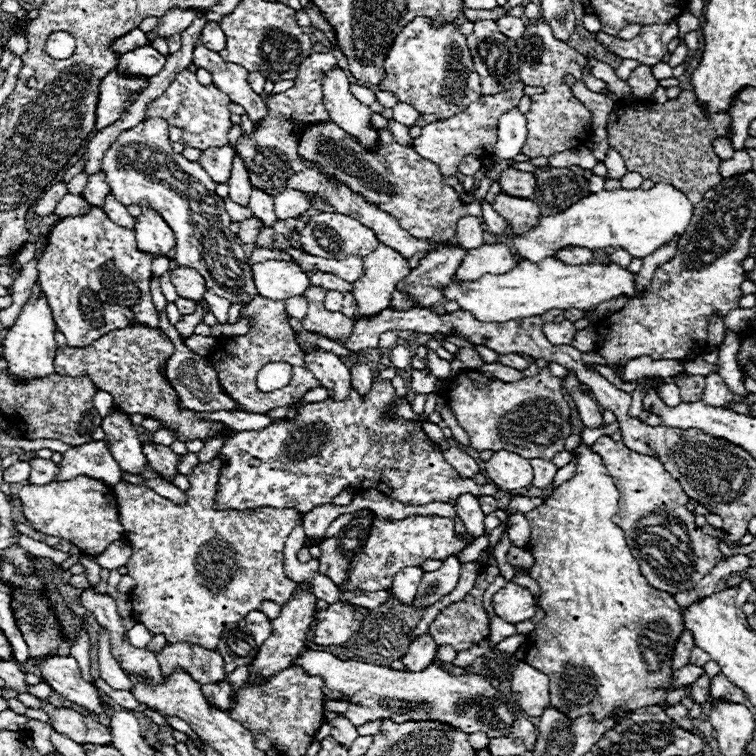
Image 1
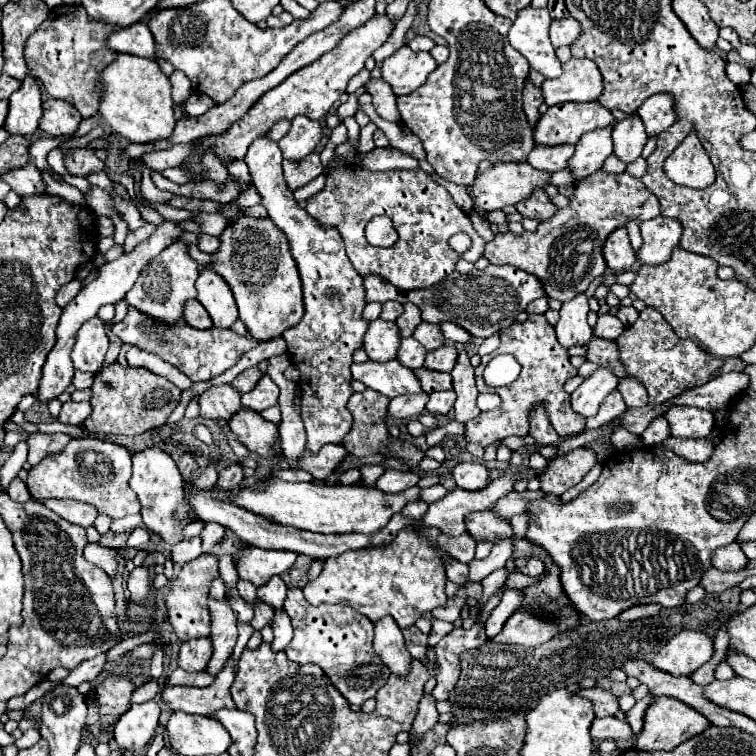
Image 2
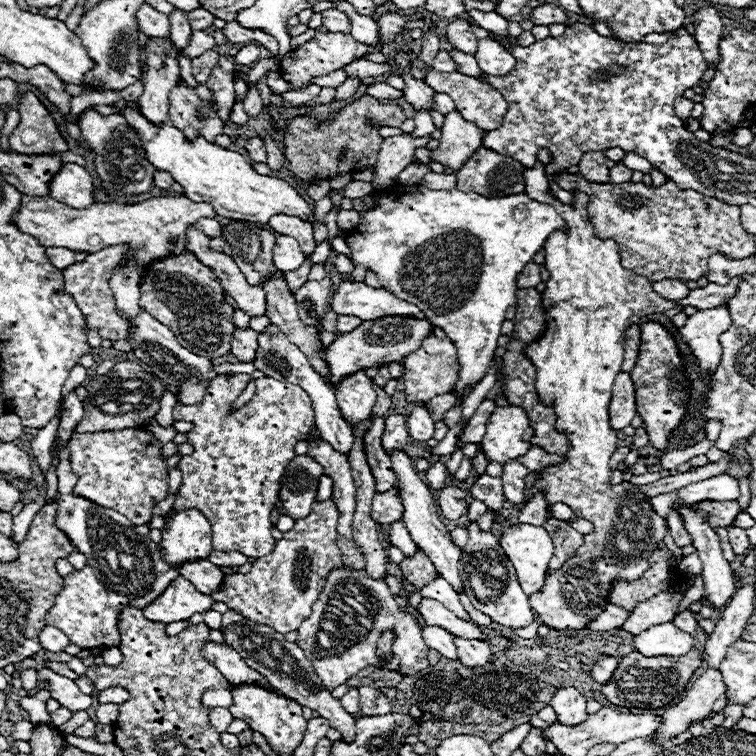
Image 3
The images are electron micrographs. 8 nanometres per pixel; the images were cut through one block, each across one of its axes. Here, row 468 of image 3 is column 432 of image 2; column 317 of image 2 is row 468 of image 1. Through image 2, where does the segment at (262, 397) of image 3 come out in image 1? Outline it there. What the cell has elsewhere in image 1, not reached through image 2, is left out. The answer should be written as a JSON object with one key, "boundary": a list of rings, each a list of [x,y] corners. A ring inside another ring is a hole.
{"boundary":[[[214,458],[208,464],[198,464],[190,478],[188,504],[176,506],[168,498],[154,494],[148,486],[136,486],[118,482],[112,486],[120,522],[124,526],[124,538],[132,548],[132,556],[126,564],[128,576],[136,580],[136,588],[130,592],[134,620],[144,624],[152,636],[164,634],[168,644],[190,642],[206,650],[214,650],[218,638],[228,624],[240,622],[250,610],[260,610],[264,600],[284,606],[290,596],[296,594],[298,584],[286,578],[282,564],[282,550],[288,534],[298,524],[300,512],[292,508],[258,508],[258,510],[216,510],[214,494],[218,490],[222,460]]]}

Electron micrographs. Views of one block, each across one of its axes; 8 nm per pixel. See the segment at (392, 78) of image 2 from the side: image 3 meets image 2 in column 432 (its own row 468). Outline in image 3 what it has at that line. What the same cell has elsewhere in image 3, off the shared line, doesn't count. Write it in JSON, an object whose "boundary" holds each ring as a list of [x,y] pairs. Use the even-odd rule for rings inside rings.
{"boundary":[[[68,448],[60,452],[60,466],[58,466],[58,528],[66,530],[72,538],[78,552],[88,556],[88,566],[70,578],[64,578],[64,588],[56,596],[54,606],[50,608],[48,624],[58,626],[68,638],[70,644],[80,648],[94,648],[94,646],[118,646],[120,634],[116,626],[118,614],[126,606],[144,608],[152,600],[156,600],[162,590],[178,576],[178,572],[168,566],[162,558],[160,546],[150,540],[148,524],[136,526],[122,514],[114,510],[106,510],[86,498],[72,496],[76,474],[70,470],[68,462]]]}

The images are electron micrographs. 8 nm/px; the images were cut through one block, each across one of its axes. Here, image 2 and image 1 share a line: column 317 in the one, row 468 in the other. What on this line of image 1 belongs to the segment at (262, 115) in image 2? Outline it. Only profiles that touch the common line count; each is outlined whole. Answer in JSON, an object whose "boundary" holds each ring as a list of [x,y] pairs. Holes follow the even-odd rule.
{"boundary":[[[94,440],[82,446],[74,446],[62,454],[60,472],[56,480],[72,480],[76,476],[90,476],[106,486],[114,486],[122,480],[120,466],[112,458],[104,440]]]}

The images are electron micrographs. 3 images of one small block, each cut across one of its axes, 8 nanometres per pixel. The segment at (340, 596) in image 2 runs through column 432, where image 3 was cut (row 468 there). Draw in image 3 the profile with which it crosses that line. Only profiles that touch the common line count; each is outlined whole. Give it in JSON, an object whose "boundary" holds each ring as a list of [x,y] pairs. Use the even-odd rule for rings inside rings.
{"boundary":[[[536,162],[532,168],[524,168],[524,194],[534,200],[544,200],[544,202],[554,204],[556,210],[566,220],[566,230],[556,230],[554,234],[550,234],[550,238],[546,240],[546,246],[544,246],[544,252],[546,252],[544,266],[550,272],[550,280],[546,282],[546,290],[542,292],[542,300],[544,300],[542,306],[546,310],[548,328],[546,328],[546,334],[538,342],[532,342],[530,346],[526,346],[524,354],[530,358],[532,366],[536,368],[536,384],[534,386],[538,390],[538,396],[542,398],[542,402],[554,404],[556,430],[562,430],[564,434],[568,434],[568,438],[574,446],[574,450],[568,450],[564,454],[566,460],[562,464],[542,470],[544,478],[540,482],[536,482],[534,488],[532,488],[534,474],[530,472],[530,476],[526,478],[526,496],[530,500],[536,494],[536,490],[546,488],[548,504],[566,502],[568,506],[574,506],[574,510],[578,510],[578,514],[582,514],[582,518],[590,520],[596,530],[596,532],[584,536],[584,546],[578,548],[578,554],[574,558],[570,558],[570,562],[566,562],[566,566],[562,566],[554,574],[546,576],[544,592],[532,594],[530,606],[538,614],[538,620],[542,624],[546,624],[548,628],[582,630],[582,628],[586,628],[586,622],[594,614],[598,614],[596,608],[606,604],[606,594],[610,590],[610,582],[614,578],[626,578],[626,580],[640,578],[650,568],[648,556],[652,554],[652,550],[658,546],[658,542],[666,534],[662,516],[658,516],[658,514],[654,514],[654,510],[650,510],[650,502],[646,502],[646,496],[642,492],[638,492],[638,488],[634,484],[630,484],[630,482],[624,482],[618,486],[610,484],[612,472],[608,468],[608,460],[610,460],[610,454],[616,452],[618,438],[608,422],[608,404],[612,398],[612,384],[614,384],[616,376],[622,372],[620,366],[624,360],[624,350],[622,350],[624,332],[630,324],[634,324],[634,322],[640,324],[640,322],[644,322],[646,316],[666,312],[676,306],[696,306],[696,308],[720,306],[736,294],[740,278],[738,276],[732,278],[726,286],[708,282],[704,288],[690,290],[688,296],[682,298],[680,302],[666,300],[664,296],[656,294],[650,288],[650,280],[646,276],[640,276],[620,264],[620,248],[614,240],[602,240],[596,236],[594,226],[590,224],[588,212],[586,212],[586,204],[588,204],[586,194],[574,192],[572,206],[562,204],[550,192],[550,182],[548,182],[542,162]]]}

